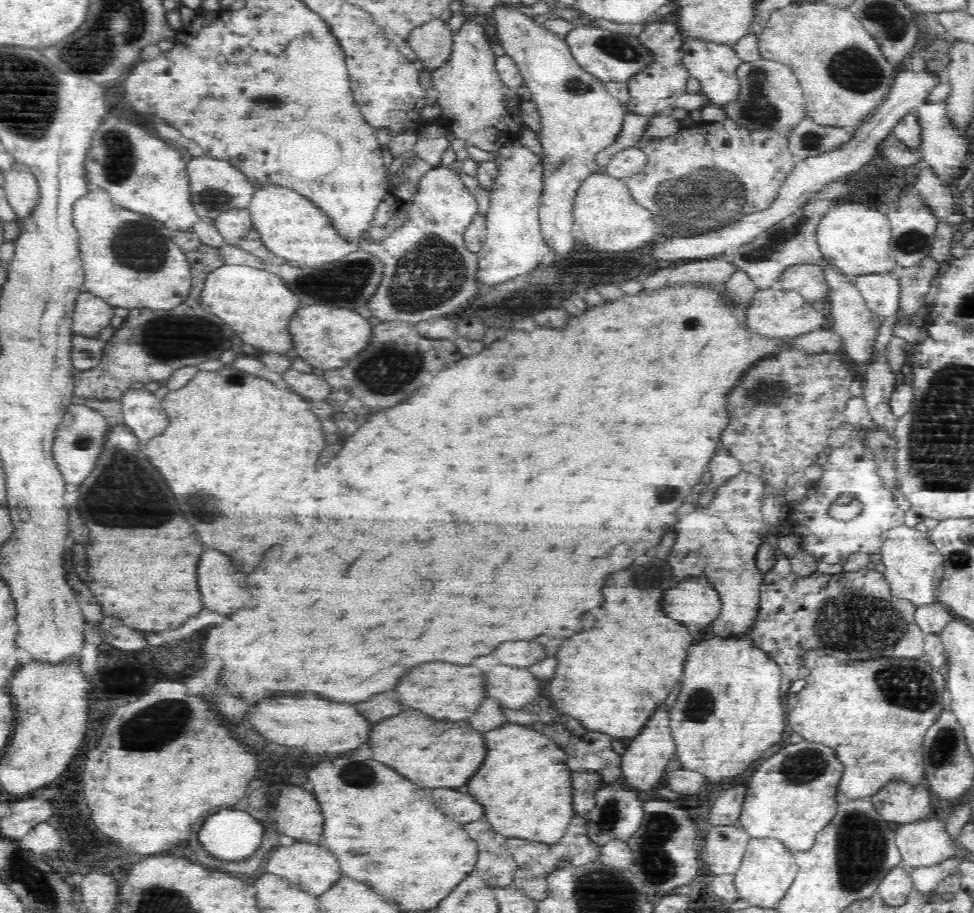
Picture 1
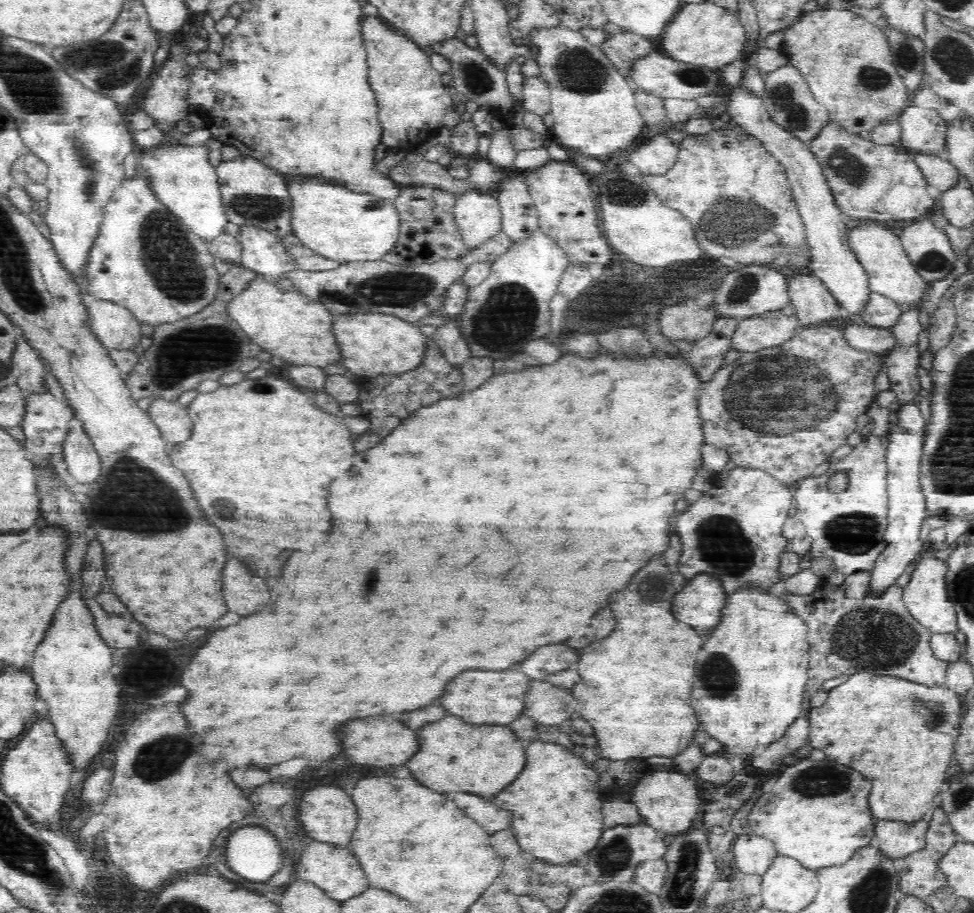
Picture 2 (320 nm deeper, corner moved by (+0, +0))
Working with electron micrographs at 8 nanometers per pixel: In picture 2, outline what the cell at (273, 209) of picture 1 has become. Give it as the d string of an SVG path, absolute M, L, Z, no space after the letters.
M314 178L287 186L291 234L307 250L334 262L380 260L392 248L398 232L398 215L392 199L354 194L334 186Z

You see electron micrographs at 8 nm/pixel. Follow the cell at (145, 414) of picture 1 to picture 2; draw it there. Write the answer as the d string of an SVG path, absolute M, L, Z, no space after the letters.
M155 398L148 406L150 420L158 427L160 436L169 445L186 440L190 434L191 418L187 409L177 401Z

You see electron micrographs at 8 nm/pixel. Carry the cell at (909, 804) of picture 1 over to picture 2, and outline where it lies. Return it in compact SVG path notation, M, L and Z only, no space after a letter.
M876 820L873 822L874 834L871 844L882 849L888 857L906 856L910 851L917 851L925 843L925 834L929 829L926 820L899 821Z

